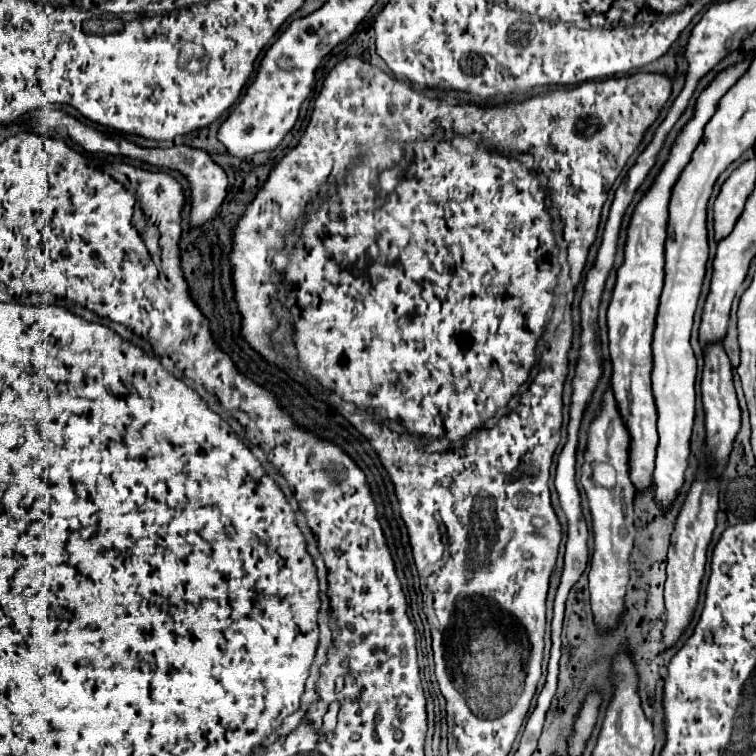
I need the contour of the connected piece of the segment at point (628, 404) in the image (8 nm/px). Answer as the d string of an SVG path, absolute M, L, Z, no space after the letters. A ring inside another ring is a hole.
M750 58L724 70L714 78L714 82L700 94L696 104L694 118L684 126L678 140L674 142L668 162L656 176L654 186L646 192L646 196L636 206L628 238L626 238L626 258L618 270L614 296L608 308L608 340L610 340L610 358L612 358L612 392L618 404L618 412L624 420L624 426L630 434L630 480L634 484L636 494L646 492L652 484L654 458L656 458L656 404L650 388L650 372L652 372L652 334L656 326L658 300L664 284L664 240L666 240L666 224L668 224L668 200L672 194L672 186L676 184L680 172L690 162L694 148L702 138L702 130L706 122L716 112L718 100L738 82L744 70L750 66Z

